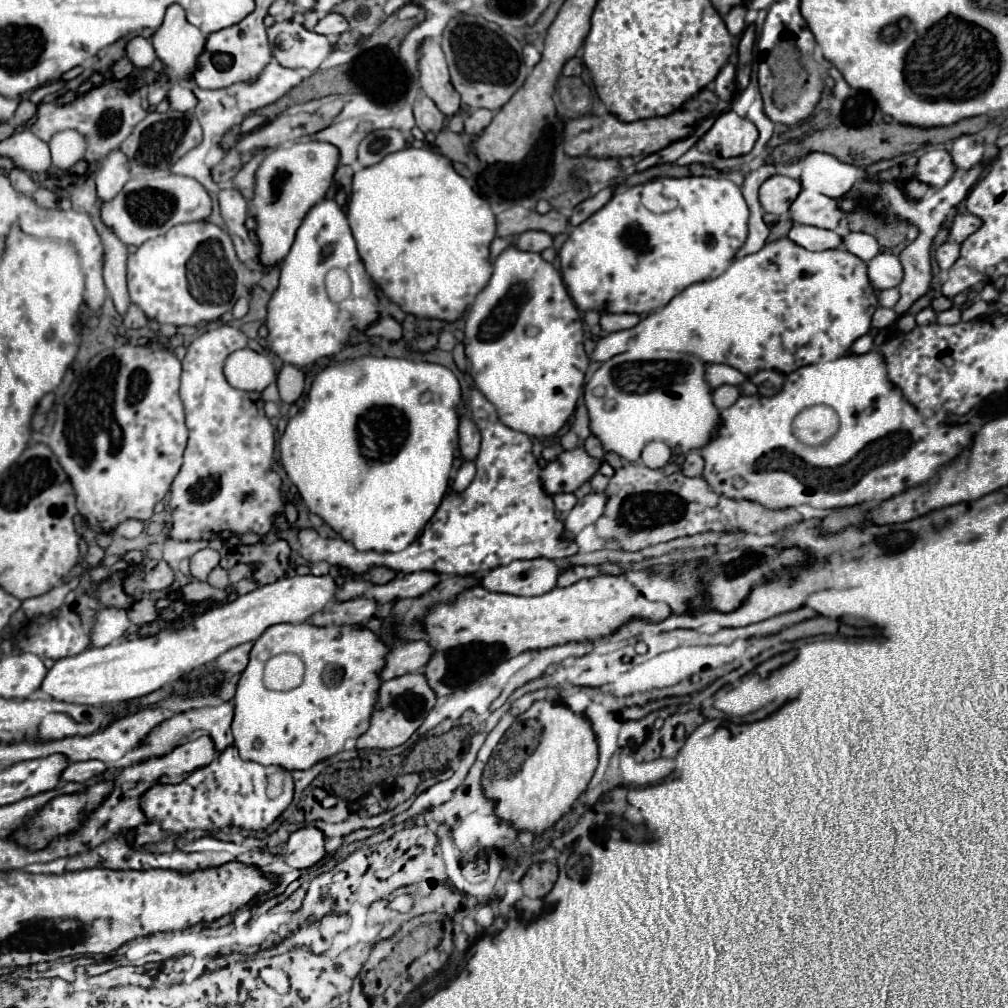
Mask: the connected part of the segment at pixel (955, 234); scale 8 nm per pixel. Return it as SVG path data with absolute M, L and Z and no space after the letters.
M957 214L953 218L951 230L949 230L949 238L955 242L963 242L967 236L971 236L973 232L977 232L981 228L983 220L973 216L973 214Z

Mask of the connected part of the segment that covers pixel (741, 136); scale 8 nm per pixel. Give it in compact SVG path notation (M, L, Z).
M729 110L715 120L695 146L717 158L733 158L751 152L757 136L759 132L751 120Z

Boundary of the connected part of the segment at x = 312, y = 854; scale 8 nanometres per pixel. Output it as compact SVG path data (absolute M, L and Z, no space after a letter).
M305 826L295 830L287 842L279 846L279 854L285 858L285 864L291 868L309 868L317 864L323 854L323 832L317 830L315 826Z

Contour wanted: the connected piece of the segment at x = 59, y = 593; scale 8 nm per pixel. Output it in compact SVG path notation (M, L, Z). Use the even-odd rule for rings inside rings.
M69 584L51 588L49 592L45 592L41 596L35 596L35 598L25 600L21 604L21 608L27 616L43 616L43 614L49 614L49 612L57 610L63 604L67 592L69 592Z

